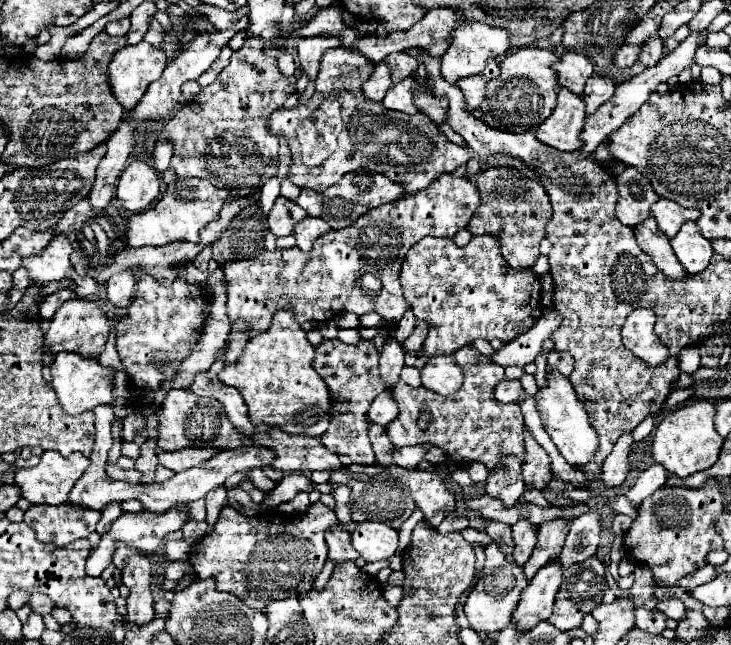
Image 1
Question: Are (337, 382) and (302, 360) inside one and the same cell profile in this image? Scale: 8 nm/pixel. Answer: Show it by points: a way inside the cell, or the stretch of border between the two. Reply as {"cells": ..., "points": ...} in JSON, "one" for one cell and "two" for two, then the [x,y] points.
{"cells":"two","points":[[316,347],[314,368],[332,393],[332,419],[330,420],[327,432],[322,437],[319,437]]}

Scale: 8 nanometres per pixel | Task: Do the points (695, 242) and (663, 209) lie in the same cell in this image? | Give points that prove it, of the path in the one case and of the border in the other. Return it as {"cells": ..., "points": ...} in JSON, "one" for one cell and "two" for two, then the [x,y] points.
{"cells":"two","points":[[671,239],[674,238],[674,236],[676,236],[676,234],[680,231],[681,225],[684,224],[684,222],[697,221]]}

